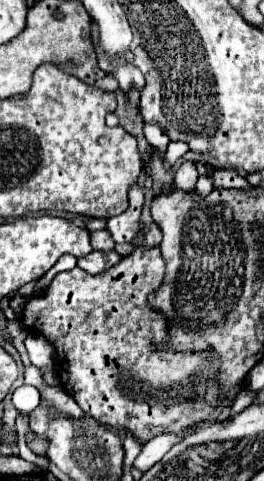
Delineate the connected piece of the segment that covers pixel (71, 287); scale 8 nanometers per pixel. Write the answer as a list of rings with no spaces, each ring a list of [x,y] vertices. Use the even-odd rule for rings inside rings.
[[[137,246],[129,256],[121,258],[119,264],[101,274],[93,276],[79,268],[57,274],[45,296],[33,296],[23,312],[23,324],[31,332],[43,334],[55,346],[61,384],[83,412],[105,426],[135,436],[141,444],[159,434],[181,434],[201,424],[211,418],[225,400],[233,404],[239,390],[243,390],[243,384],[239,384],[225,394],[219,392],[219,370],[209,350],[203,350],[203,354],[155,350],[155,340],[163,342],[163,338],[167,338],[167,322],[163,322],[163,314],[149,304],[149,294],[159,288],[163,274],[165,266],[159,246]]]

